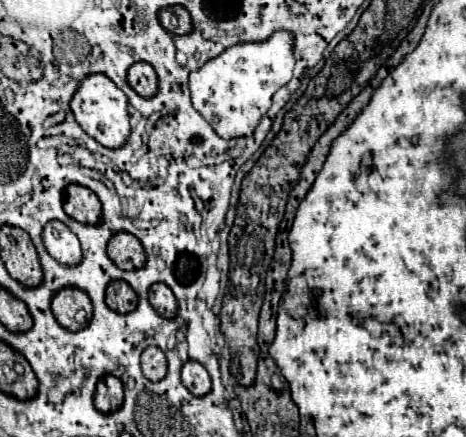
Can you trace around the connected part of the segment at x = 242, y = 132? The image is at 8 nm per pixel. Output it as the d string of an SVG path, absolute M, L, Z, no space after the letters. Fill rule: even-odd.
M274 33L264 43L240 43L228 47L220 57L190 73L190 93L194 109L212 125L222 139L254 135L258 123L272 105L272 95L292 79L294 69L292 35Z

